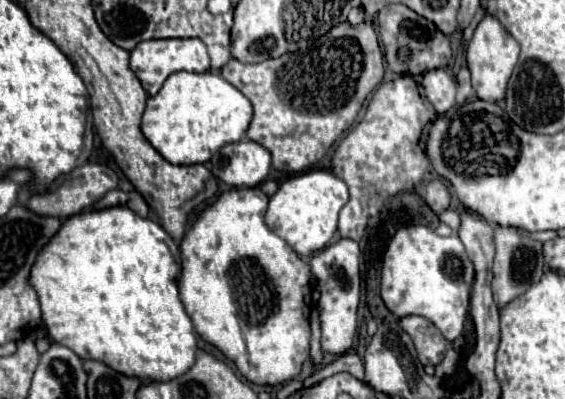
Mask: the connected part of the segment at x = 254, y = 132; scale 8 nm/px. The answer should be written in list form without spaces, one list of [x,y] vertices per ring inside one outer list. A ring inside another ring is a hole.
[[[339,23],[305,51],[287,53],[279,59],[267,59],[255,65],[231,59],[221,67],[221,75],[253,105],[247,137],[269,149],[277,171],[301,173],[319,163],[331,145],[351,131],[367,95],[383,81],[385,55],[371,23],[357,27]],[[273,99],[277,101],[275,107],[293,111],[295,119],[267,119],[267,113],[271,115],[267,109],[273,105]]]

